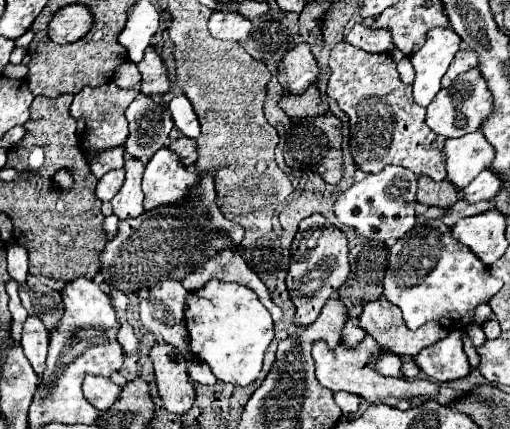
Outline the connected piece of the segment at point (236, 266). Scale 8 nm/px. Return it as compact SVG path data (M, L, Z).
M226 250L226 252L218 252L216 256L204 260L200 266L196 266L196 270L192 270L190 274L184 276L182 284L186 290L198 290L200 286L204 286L204 282L208 282L208 278L220 278L224 282L238 282L244 284L248 288L252 288L260 302L270 310L272 318L282 318L282 310L272 302L266 286L260 282L260 278L246 266L244 258L234 250Z

